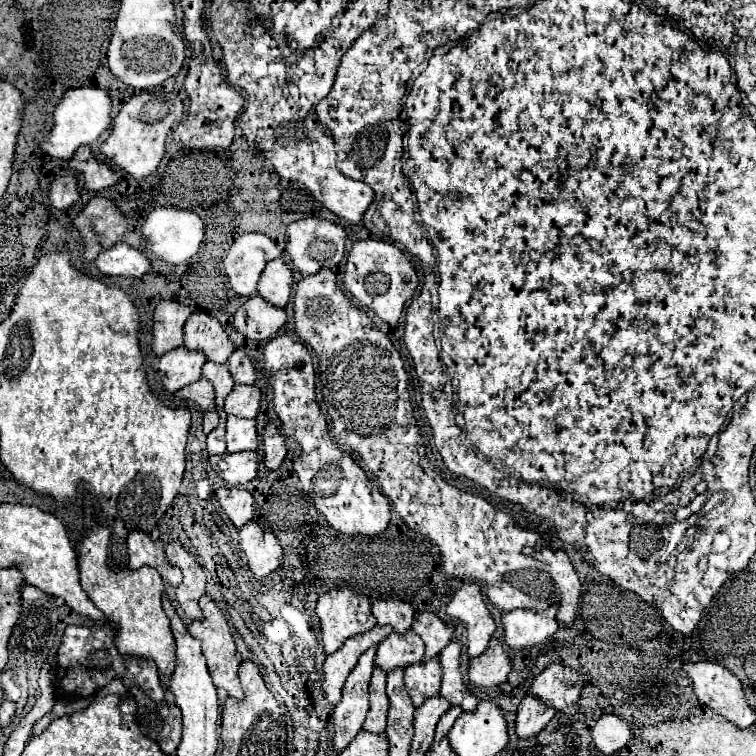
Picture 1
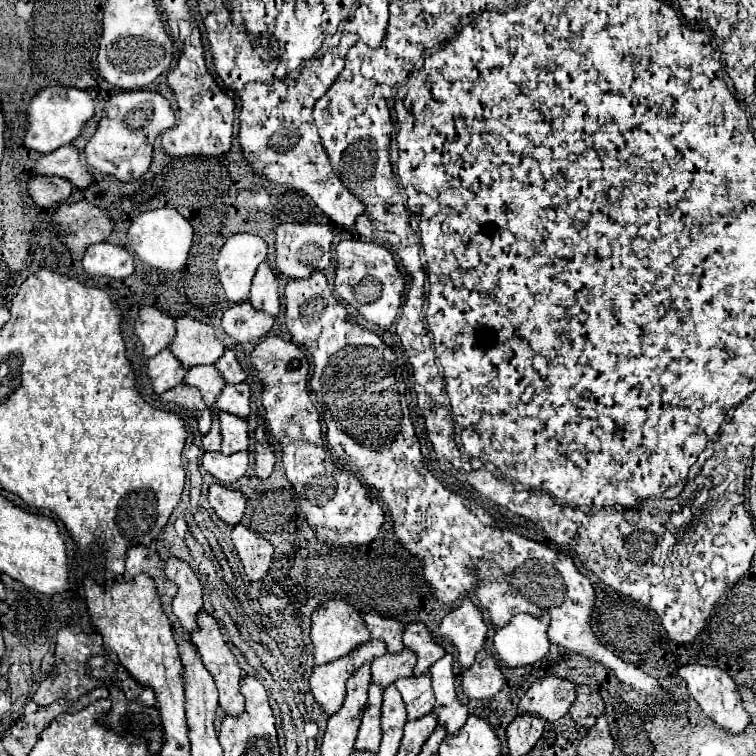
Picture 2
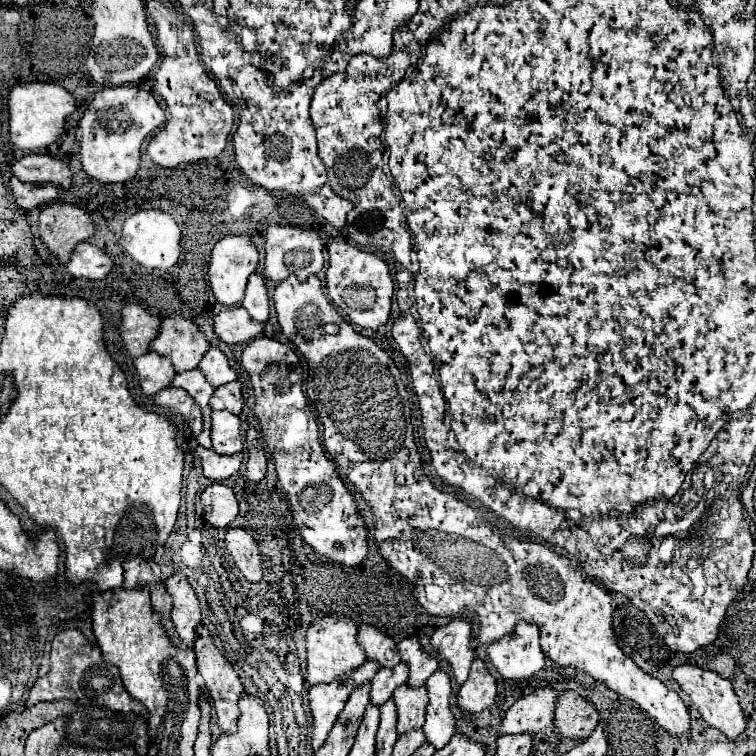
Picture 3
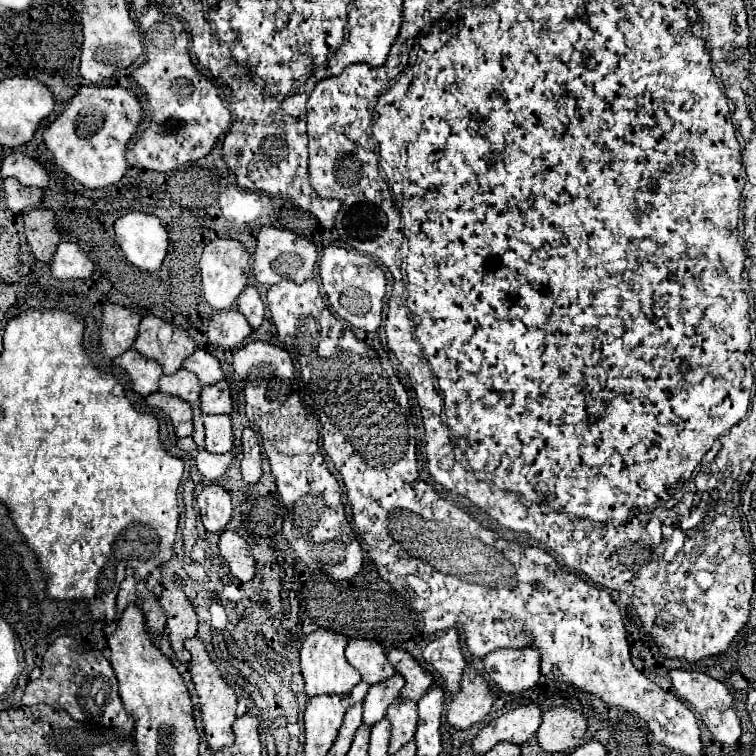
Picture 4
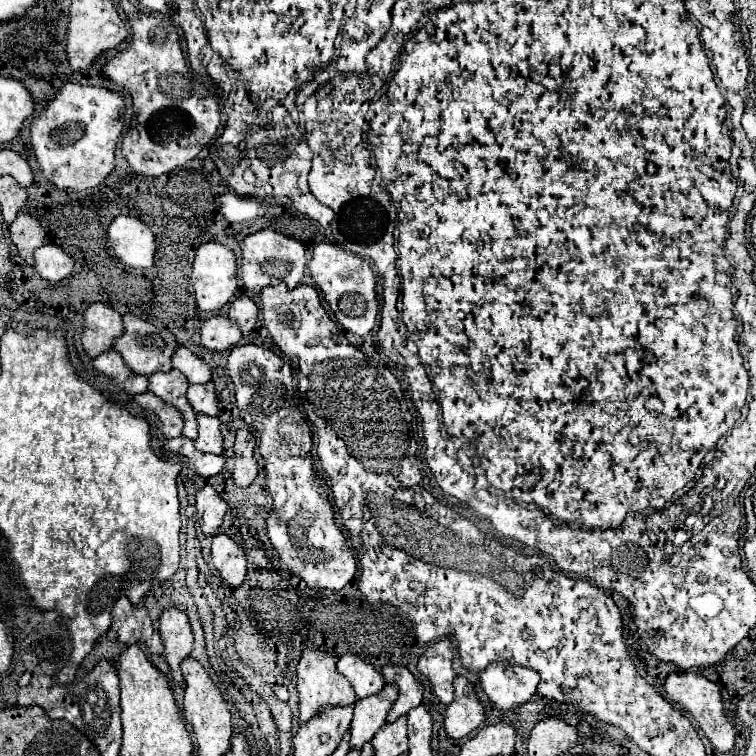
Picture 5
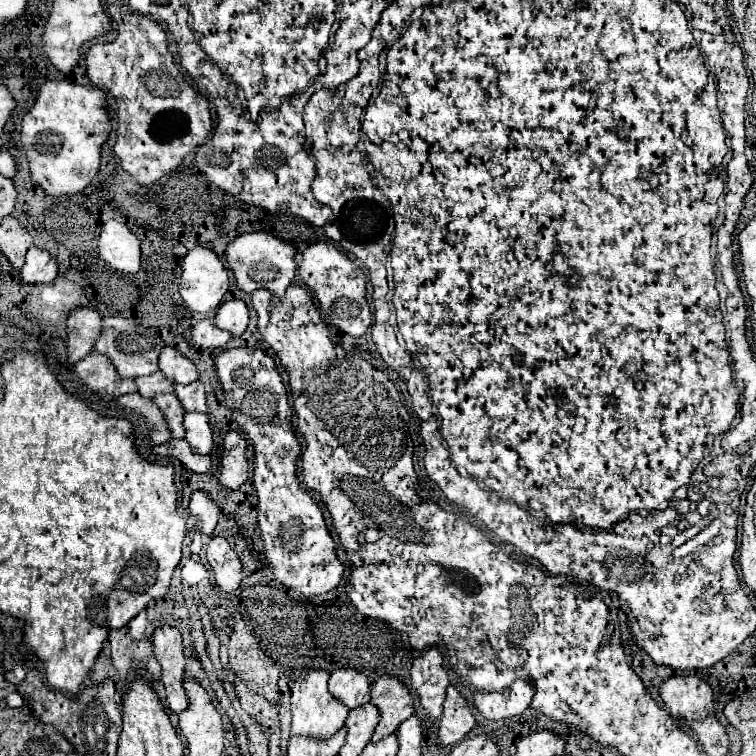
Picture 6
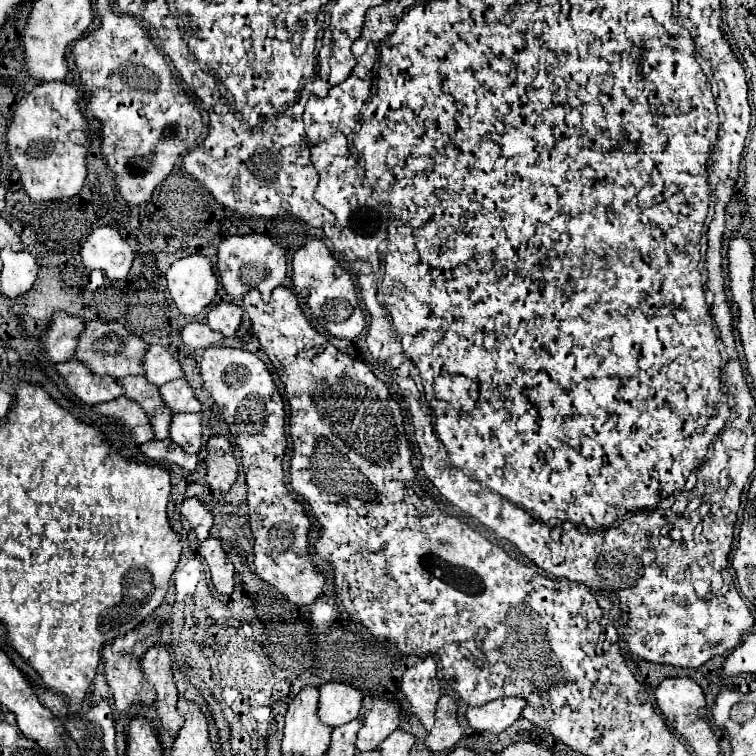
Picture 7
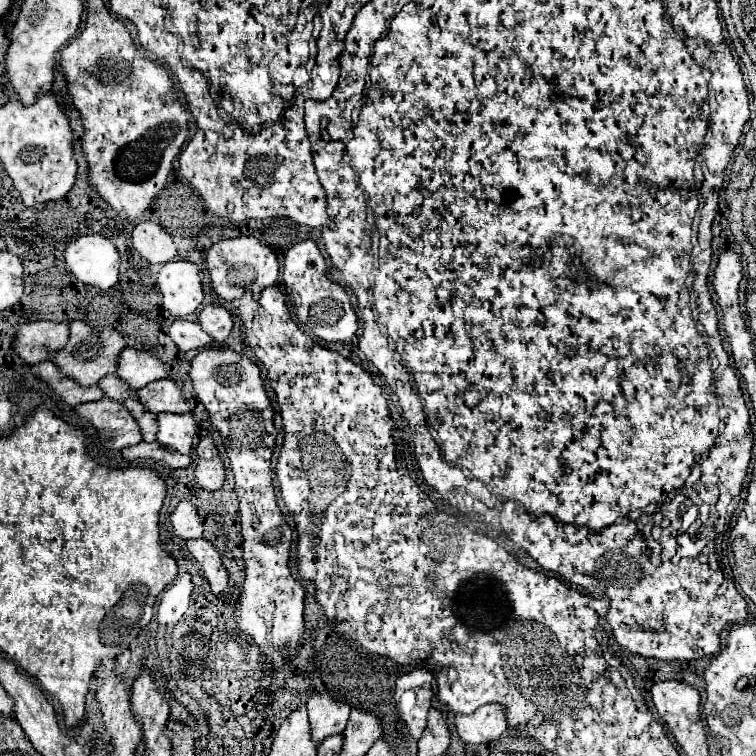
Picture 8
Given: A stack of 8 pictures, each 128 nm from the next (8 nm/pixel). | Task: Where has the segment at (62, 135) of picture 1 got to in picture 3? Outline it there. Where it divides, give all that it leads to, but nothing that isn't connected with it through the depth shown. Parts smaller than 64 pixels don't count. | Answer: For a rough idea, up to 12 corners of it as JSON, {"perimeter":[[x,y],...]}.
{"perimeter":[[54,82],[10,90],[10,140],[46,150],[76,98]]}

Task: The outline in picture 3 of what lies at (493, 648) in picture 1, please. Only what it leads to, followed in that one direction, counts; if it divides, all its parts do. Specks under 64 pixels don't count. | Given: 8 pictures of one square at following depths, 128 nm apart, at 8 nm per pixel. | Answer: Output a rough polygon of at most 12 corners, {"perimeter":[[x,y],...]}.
{"perimeter":[[476,658],[456,700],[478,714],[496,698],[496,678]]}

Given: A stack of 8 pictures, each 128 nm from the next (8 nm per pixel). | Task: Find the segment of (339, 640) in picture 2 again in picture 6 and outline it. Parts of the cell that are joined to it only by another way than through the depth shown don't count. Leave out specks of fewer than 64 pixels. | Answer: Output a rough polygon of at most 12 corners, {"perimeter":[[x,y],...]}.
{"perimeter":[[304,670],[292,688],[292,736],[328,738],[348,708],[330,674]]}

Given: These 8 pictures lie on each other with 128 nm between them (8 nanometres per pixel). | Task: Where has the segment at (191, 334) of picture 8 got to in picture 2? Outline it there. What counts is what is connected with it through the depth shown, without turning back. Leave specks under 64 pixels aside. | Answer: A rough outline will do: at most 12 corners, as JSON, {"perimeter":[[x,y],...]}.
{"perimeter":[[248,300],[230,306],[222,328],[236,342],[264,338],[274,316]]}

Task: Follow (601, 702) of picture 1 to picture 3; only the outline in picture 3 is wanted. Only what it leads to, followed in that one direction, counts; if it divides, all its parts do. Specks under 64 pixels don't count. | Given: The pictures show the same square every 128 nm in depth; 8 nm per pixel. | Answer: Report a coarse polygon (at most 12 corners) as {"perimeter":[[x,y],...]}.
{"perimeter":[[574,690],[558,696],[554,726],[568,738],[588,738],[600,716]]}

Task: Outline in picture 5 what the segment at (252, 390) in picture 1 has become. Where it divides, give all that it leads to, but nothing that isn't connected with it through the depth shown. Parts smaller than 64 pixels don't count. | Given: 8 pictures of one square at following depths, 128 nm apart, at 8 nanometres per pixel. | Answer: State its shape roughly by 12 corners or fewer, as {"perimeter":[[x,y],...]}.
{"perimeter":[[214,382],[190,386],[196,414],[216,416],[220,402]]}

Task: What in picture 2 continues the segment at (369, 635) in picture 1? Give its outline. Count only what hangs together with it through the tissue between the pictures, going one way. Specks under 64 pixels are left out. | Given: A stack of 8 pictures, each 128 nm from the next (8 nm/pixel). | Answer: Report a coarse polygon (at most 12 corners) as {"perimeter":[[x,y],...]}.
{"perimeter":[[384,640],[314,666],[310,690],[328,716],[340,710],[344,684],[384,652]]}

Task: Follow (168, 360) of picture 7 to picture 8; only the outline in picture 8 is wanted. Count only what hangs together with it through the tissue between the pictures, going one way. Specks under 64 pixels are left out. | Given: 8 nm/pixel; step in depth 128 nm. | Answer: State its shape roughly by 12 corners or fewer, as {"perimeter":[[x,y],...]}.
{"perimeter":[[126,348],[118,376],[132,388],[168,378],[168,370],[150,350]]}

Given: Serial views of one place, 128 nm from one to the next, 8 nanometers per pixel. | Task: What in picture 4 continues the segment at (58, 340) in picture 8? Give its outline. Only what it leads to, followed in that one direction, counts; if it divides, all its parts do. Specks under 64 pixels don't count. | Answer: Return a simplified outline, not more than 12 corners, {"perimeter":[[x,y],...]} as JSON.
{"perimeter":[[108,304],[102,318],[102,352],[130,350],[142,316]]}

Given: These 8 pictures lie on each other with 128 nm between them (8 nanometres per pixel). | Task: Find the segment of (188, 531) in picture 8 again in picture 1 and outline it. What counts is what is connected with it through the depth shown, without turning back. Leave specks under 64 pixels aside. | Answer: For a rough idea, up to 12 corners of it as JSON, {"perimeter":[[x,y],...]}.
{"perimeter":[[220,488],[216,492],[236,528],[254,516],[254,498],[248,490]]}

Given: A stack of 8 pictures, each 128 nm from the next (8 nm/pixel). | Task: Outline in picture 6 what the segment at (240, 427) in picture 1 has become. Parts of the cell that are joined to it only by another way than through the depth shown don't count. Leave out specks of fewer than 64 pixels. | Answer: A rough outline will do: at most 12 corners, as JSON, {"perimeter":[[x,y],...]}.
{"perimeter":[[208,414],[184,416],[186,440],[196,454],[214,450]]}

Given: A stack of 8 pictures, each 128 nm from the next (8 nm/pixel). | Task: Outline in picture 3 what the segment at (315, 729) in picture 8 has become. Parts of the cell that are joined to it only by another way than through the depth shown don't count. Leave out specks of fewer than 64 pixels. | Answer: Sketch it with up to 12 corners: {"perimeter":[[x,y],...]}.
{"perimeter":[[360,624],[358,642],[380,666],[400,662],[396,642],[370,624]]}

